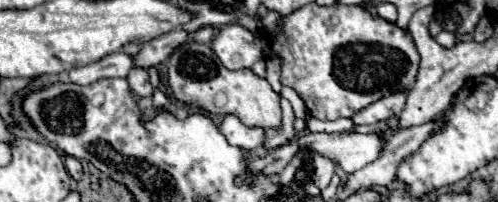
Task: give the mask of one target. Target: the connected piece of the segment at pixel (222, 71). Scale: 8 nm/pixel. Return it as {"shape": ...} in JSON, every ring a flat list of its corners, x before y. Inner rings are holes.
{"shape":[[183,44,169,58,169,86,181,102,191,102,213,114,233,114,247,126,277,128,281,124,281,96,273,92,269,82,249,68,227,70,209,44]]}

